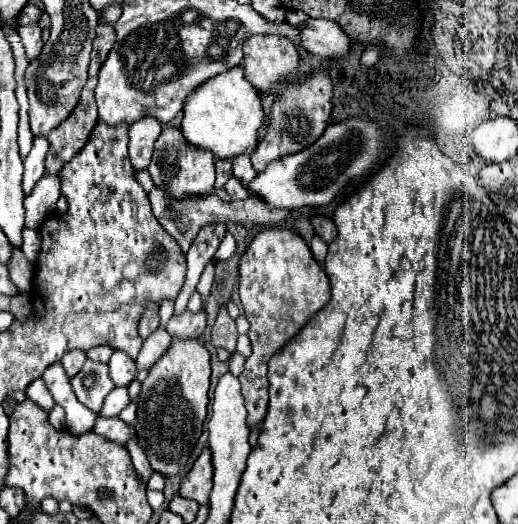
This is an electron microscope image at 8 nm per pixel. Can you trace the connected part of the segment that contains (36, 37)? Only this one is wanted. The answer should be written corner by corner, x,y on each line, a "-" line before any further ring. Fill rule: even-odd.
32,24
32,26
22,26
18,28
18,34
22,38
22,44
24,44
24,50
26,50
26,58
28,60
36,60
38,58
38,52
42,52
42,30
38,24

